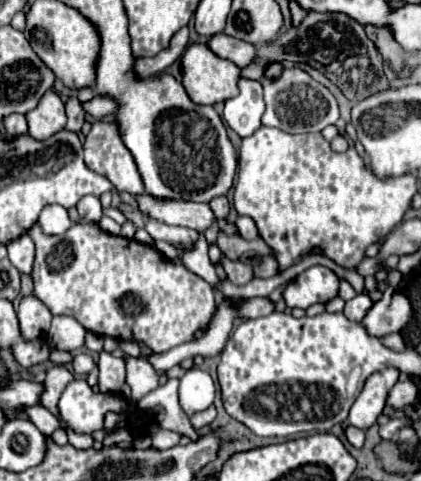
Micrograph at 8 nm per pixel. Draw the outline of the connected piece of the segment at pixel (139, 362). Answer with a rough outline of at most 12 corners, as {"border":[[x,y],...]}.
{"border":[[142,347],[138,357],[124,357],[132,401],[158,387],[158,373]]}

